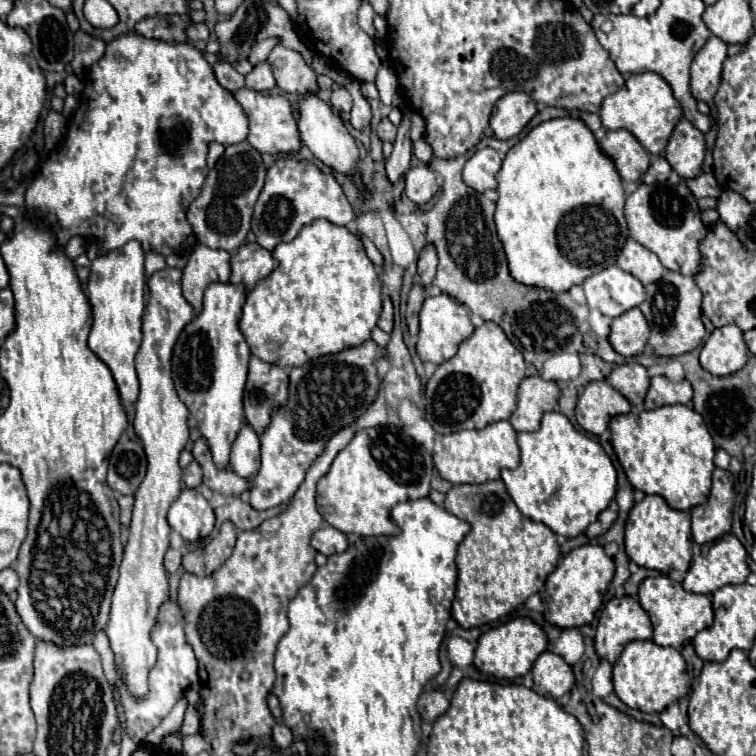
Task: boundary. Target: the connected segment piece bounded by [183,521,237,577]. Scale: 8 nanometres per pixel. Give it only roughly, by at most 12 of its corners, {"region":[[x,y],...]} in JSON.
{"region":[[233,523],[183,557],[183,569],[199,577],[211,575],[237,541]]}

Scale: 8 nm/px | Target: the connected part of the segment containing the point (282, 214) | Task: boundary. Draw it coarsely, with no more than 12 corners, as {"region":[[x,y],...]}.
{"region":[[309,161],[267,169],[251,229],[275,249],[305,225],[357,215],[341,185]]}

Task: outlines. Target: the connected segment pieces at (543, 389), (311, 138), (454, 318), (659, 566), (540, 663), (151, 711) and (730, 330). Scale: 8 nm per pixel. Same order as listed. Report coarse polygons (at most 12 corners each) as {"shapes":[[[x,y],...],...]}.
{"shapes":[[[539,375],[519,385],[515,431],[537,431],[559,401],[559,387]],[[317,93],[299,101],[297,127],[311,153],[353,173],[357,151],[345,123]],[[445,293],[419,313],[417,355],[435,365],[471,337],[467,311]],[[663,497],[635,503],[627,557],[645,569],[687,571],[689,511]],[[551,651],[539,655],[533,691],[557,699],[575,685],[571,667]],[[177,603],[161,607],[149,695],[135,701],[119,681],[133,741],[155,729],[197,683]],[[725,325],[701,349],[701,367],[731,375],[749,359],[743,331]]]}

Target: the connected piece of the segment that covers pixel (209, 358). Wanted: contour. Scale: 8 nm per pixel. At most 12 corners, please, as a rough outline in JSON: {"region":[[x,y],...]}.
{"region":[[211,283],[171,359],[217,469],[243,427],[245,285]]}

